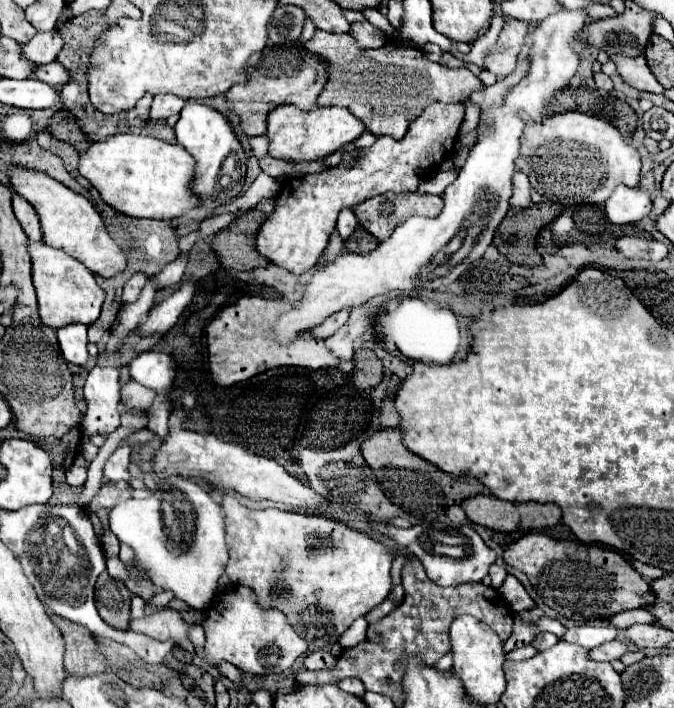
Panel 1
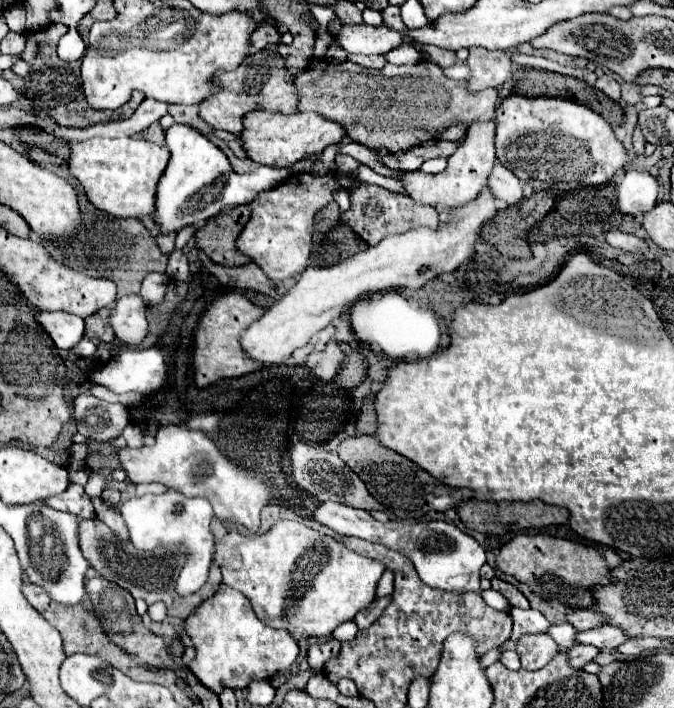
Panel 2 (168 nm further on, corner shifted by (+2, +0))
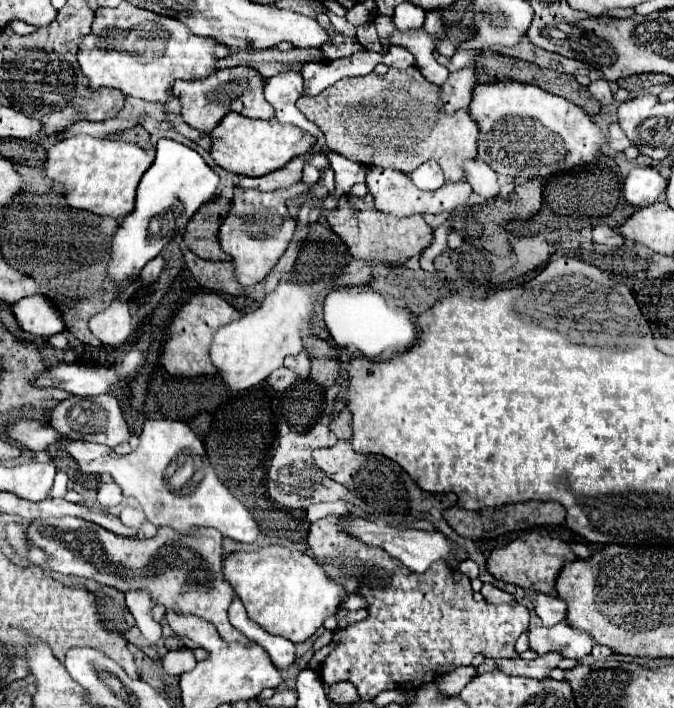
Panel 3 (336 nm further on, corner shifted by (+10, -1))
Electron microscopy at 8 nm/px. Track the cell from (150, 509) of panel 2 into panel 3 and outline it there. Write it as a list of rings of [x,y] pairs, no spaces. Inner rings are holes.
[[[126,506],[126,508],[122,508],[122,512],[120,512],[120,520],[122,520],[126,526],[140,528],[140,526],[142,526],[142,522],[146,520],[146,516],[144,516],[144,512],[142,512],[142,510],[136,510],[136,508]]]

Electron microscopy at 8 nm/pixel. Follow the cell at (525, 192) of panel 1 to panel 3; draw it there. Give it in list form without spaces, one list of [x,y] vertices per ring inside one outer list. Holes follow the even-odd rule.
[[[482,158],[466,160],[462,164],[462,170],[464,170],[464,180],[482,198],[492,200],[492,198],[496,198],[500,194],[500,186],[498,186],[498,180],[496,180],[498,176]]]

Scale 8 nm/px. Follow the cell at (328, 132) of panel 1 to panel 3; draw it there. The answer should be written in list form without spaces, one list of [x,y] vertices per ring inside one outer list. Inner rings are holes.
[[[230,112],[220,120],[220,124],[210,132],[210,154],[218,166],[232,174],[244,176],[264,176],[272,170],[286,166],[292,158],[310,152],[316,142],[314,136],[302,132],[294,124],[282,124],[278,120],[252,120],[242,114]]]

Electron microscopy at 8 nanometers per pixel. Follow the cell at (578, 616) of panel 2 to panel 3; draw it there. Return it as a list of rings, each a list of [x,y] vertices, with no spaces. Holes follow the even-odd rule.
[[[536,592],[532,596],[532,604],[534,604],[536,616],[542,620],[544,626],[554,626],[554,624],[566,620],[566,604],[560,598]]]

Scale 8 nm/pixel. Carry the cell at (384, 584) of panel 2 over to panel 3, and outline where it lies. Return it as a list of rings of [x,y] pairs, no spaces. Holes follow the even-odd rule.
[[[348,594],[348,596],[344,598],[344,602],[342,602],[342,606],[338,606],[338,608],[342,608],[342,610],[358,610],[358,608],[362,608],[362,606],[366,608],[362,596],[358,596],[358,594]]]

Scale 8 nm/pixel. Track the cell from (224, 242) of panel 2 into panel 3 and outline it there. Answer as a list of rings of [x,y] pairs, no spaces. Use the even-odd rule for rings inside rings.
[[[214,198],[204,204],[188,222],[184,232],[184,244],[206,260],[230,260],[230,256],[218,244],[218,228],[226,218],[230,200]]]

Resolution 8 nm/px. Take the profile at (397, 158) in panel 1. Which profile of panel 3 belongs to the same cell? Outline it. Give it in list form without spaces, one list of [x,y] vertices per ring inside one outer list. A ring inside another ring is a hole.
[[[298,182],[284,190],[274,190],[274,192],[234,188],[232,206],[228,210],[226,220],[222,222],[222,226],[218,230],[218,240],[220,240],[222,250],[232,256],[236,280],[242,286],[262,282],[266,278],[266,274],[276,266],[278,258],[288,248],[294,228],[296,228],[296,220],[288,214],[286,200],[292,196],[304,194],[308,190],[310,190],[310,186],[306,186],[304,182]]]

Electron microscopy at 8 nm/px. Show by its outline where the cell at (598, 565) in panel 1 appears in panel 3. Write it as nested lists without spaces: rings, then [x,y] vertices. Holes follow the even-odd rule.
[[[526,531],[522,532],[516,540],[512,540],[508,546],[492,550],[486,560],[486,568],[496,580],[510,582],[526,590],[536,590],[548,596],[556,596],[556,590],[554,590],[556,576],[564,566],[564,562],[572,562],[572,560],[576,560],[576,556],[566,542],[540,536],[536,531]]]

